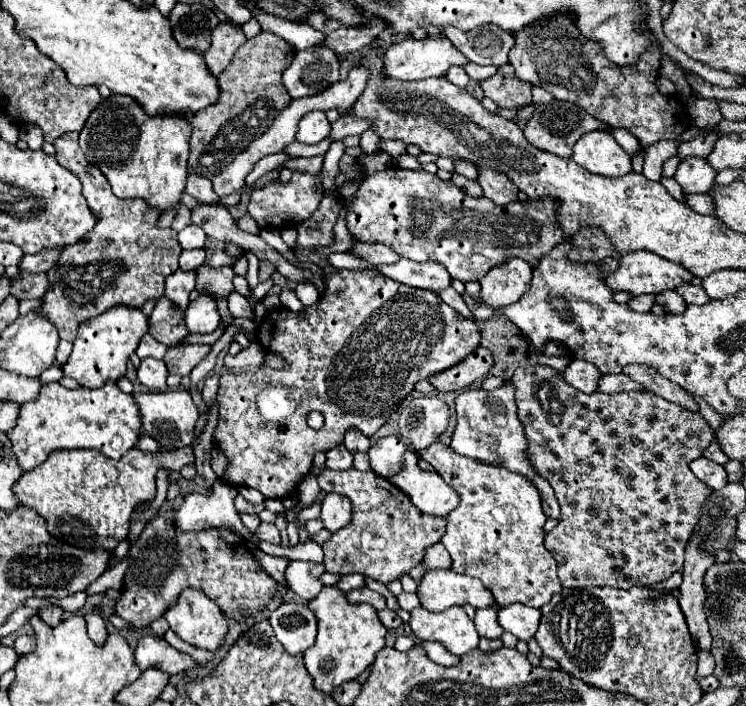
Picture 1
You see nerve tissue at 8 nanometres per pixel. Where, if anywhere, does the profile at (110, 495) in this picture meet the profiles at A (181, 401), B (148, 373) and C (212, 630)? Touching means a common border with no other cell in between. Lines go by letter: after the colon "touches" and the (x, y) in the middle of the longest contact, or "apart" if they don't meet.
A: touches (175, 449)
B: apart
C: apart

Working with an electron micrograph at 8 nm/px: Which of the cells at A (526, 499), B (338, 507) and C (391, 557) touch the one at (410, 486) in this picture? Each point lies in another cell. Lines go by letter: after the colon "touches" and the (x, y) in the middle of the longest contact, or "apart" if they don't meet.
A: touches (451, 488)
B: apart
C: touches (412, 502)

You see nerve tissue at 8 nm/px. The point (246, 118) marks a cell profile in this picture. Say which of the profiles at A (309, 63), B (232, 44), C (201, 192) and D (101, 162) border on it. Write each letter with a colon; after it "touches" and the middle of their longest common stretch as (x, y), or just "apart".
A: touches (282, 76)
B: touches (231, 59)
C: touches (200, 174)
D: touches (188, 143)

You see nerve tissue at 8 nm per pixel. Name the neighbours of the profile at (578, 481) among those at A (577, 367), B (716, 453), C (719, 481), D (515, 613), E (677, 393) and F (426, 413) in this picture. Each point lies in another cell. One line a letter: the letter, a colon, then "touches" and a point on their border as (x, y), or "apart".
A: touches (575, 387)
B: touches (706, 446)
C: touches (696, 476)
D: apart
E: touches (670, 401)
F: apart

